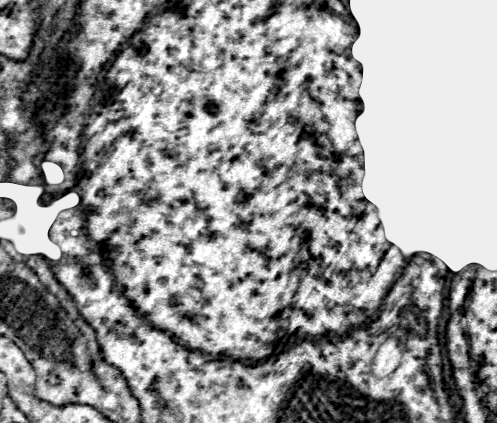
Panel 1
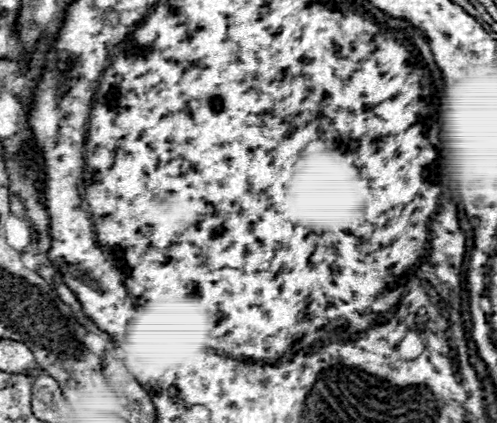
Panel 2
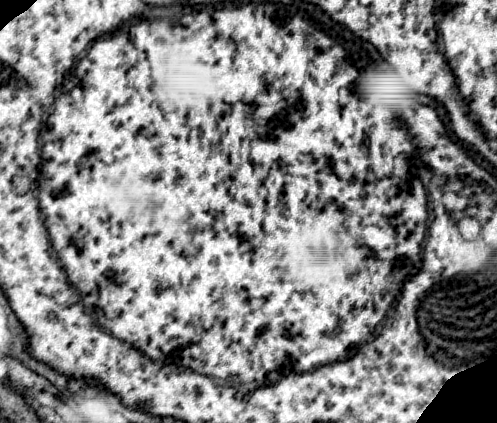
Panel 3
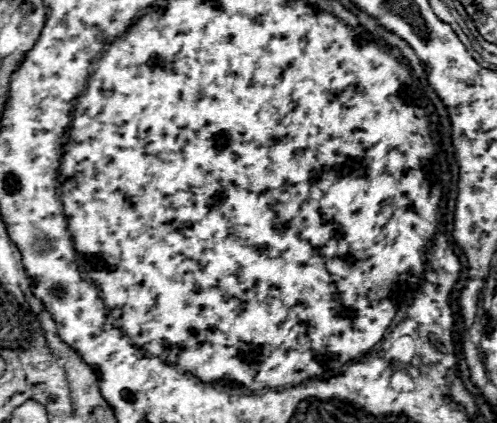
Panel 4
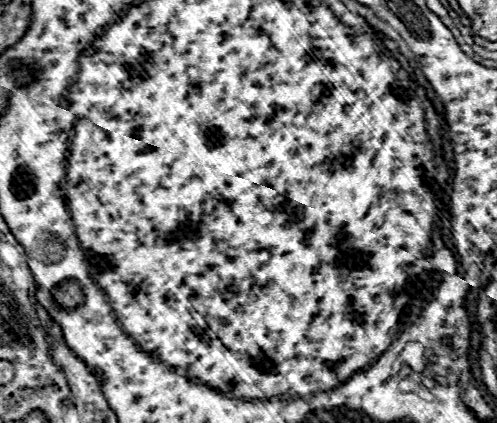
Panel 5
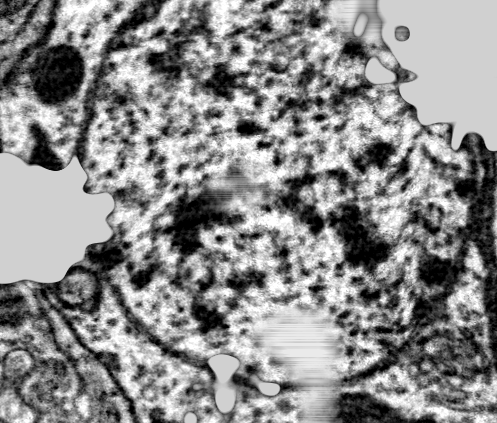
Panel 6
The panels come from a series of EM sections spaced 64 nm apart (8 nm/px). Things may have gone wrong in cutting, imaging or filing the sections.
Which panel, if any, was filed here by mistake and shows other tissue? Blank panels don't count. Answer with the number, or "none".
none

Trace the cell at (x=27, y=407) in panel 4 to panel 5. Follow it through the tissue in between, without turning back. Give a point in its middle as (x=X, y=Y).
(x=34, y=422)

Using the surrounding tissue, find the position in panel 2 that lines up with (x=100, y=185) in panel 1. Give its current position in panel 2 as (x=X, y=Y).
(x=110, y=189)

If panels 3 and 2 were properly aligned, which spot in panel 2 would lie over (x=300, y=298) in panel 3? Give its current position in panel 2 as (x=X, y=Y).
(x=244, y=290)

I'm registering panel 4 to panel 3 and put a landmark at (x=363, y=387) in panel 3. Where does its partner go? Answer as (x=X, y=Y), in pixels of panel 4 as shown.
(x=210, y=417)

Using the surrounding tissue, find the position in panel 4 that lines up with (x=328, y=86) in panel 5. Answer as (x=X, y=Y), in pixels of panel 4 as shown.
(x=336, y=90)

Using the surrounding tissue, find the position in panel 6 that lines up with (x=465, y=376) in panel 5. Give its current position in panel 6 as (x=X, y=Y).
(x=485, y=371)

